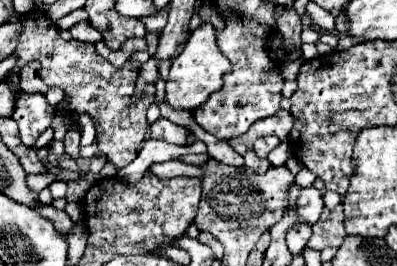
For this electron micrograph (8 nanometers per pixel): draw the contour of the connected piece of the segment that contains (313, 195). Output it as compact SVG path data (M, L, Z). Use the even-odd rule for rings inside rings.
M312 186L312 188L304 188L298 202L296 202L296 212L300 216L302 222L314 224L320 220L320 214L324 210L324 200L322 194Z

